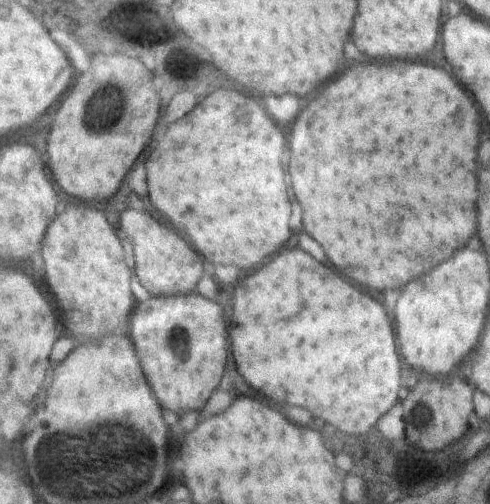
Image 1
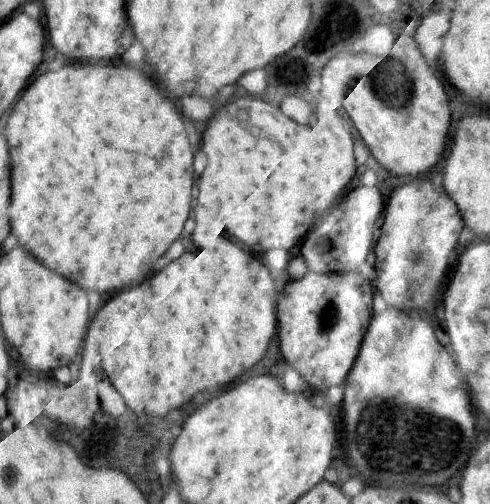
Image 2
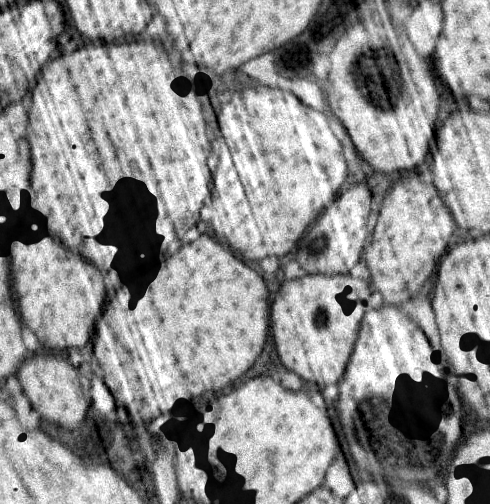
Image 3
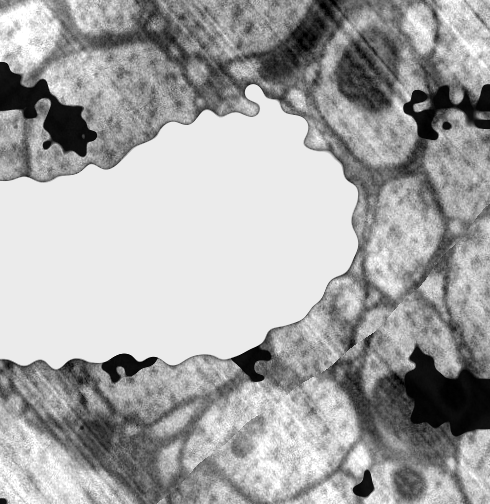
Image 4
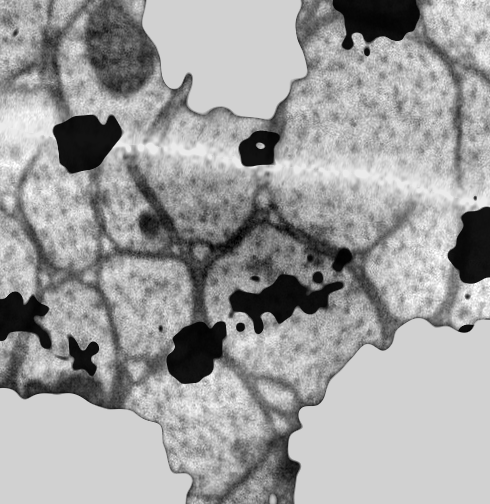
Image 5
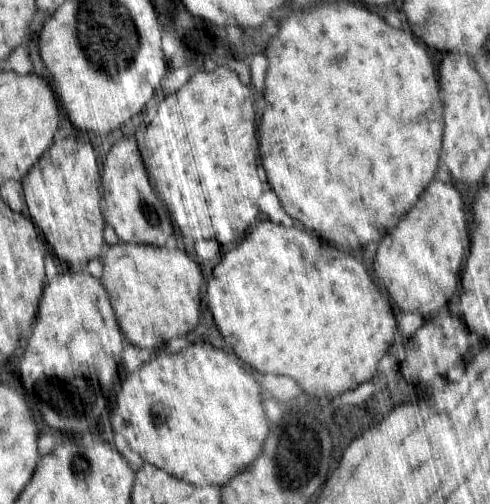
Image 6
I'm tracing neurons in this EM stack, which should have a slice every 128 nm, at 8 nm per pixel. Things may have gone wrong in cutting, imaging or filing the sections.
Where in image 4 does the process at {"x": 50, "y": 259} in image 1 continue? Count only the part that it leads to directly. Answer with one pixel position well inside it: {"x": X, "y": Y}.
{"x": 408, "y": 228}

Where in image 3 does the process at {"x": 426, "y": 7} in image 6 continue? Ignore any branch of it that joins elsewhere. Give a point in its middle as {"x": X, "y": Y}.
{"x": 3, "y": 63}

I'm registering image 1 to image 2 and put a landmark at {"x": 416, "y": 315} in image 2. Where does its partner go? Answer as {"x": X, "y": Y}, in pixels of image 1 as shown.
{"x": 84, "y": 326}

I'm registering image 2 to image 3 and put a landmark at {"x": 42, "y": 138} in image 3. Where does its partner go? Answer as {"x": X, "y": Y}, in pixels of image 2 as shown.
{"x": 31, "y": 149}

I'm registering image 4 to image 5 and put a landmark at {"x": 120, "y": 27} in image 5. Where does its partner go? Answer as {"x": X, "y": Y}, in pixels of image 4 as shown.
{"x": 370, "y": 35}

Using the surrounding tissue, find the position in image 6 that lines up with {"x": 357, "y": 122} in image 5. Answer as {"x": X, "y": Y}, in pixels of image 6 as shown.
{"x": 346, "y": 119}

